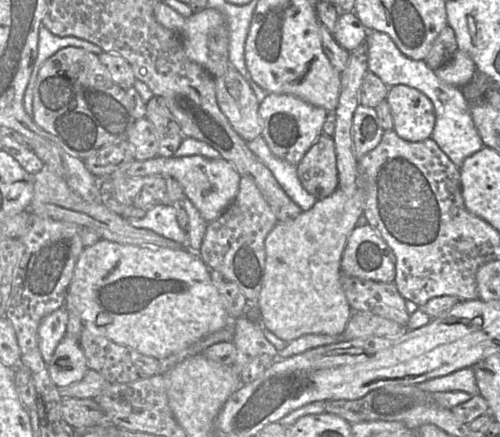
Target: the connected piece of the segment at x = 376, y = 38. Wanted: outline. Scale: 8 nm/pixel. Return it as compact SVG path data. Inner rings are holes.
M369 32L364 44L368 51L368 70L377 75L384 84L388 87L401 84L413 87L431 100L436 122L430 138L437 143L456 167L460 168L467 157L484 147L460 88L443 83L425 60L415 61L403 55L385 33Z

